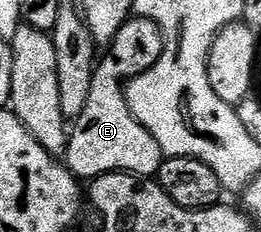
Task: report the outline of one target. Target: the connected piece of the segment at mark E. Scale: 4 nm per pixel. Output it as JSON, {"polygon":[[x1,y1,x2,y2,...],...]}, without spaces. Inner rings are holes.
{"polygon":[[131,18,126,21,114,41,105,49,106,57,103,60,101,57,97,61,92,78,92,90,88,94,84,114,80,114,73,121,70,141,64,157,66,167,70,169,72,175,78,177,79,181,89,182,109,172,129,172,131,176,143,178,157,177,164,157,156,138,152,138,152,134,148,134,148,130,144,130,144,126,140,126,140,122,132,114,126,101,126,83,136,76,152,70,163,50,162,27,151,20]]}

